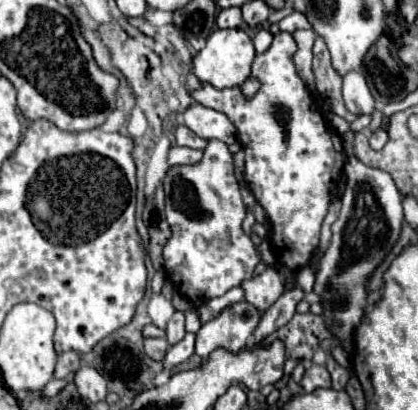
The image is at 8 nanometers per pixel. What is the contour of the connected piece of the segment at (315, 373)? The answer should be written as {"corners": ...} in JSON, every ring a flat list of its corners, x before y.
{"corners":[[313,365,305,371,303,379,301,379,301,387,303,391,311,393,319,387,331,387,331,377,329,377,329,371,325,367,319,367,319,365]]}

